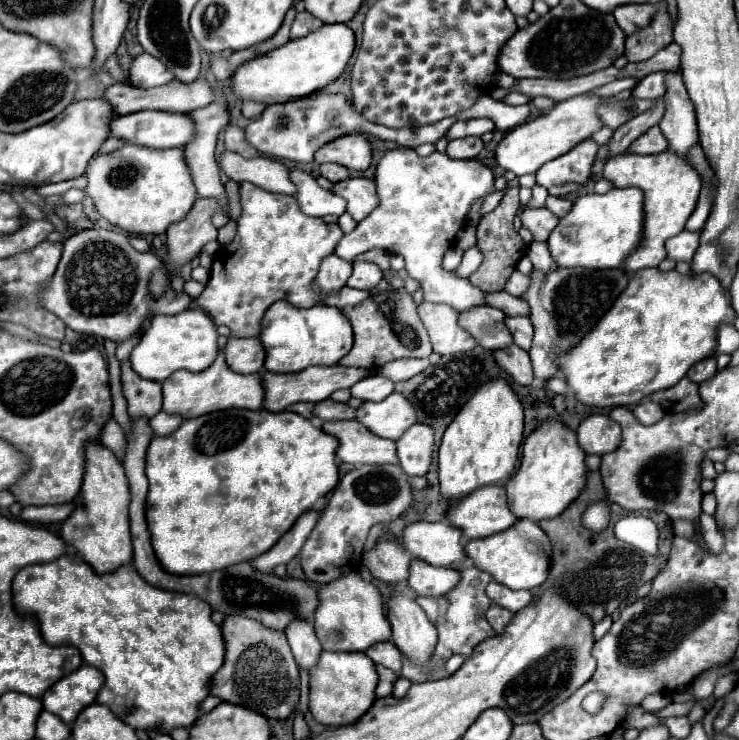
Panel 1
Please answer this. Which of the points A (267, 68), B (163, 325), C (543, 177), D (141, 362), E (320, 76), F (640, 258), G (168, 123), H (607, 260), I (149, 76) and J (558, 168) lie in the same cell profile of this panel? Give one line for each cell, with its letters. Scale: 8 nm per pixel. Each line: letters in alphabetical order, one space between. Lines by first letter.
A E
B D
C J
F
G
H
I

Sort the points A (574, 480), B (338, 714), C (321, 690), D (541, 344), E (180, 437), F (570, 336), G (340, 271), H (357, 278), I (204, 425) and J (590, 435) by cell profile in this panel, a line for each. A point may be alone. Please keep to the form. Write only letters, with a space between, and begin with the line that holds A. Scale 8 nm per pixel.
A
B C
D F
E I
G
H
J

